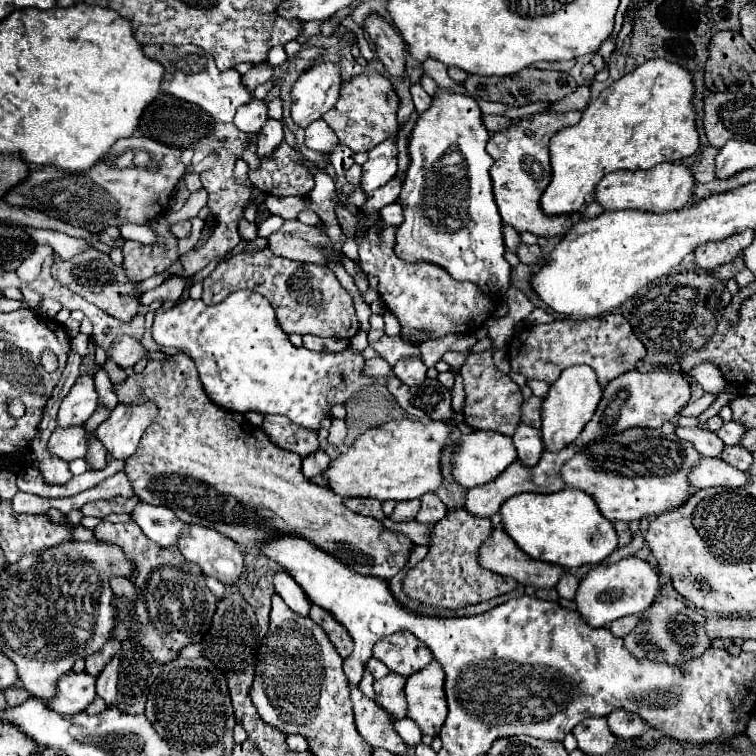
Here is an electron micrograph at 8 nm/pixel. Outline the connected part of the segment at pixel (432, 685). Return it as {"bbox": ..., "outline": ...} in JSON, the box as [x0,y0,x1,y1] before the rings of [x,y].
{"bbox":[405,661,447,735],"outline":[[[431,661],[425,669],[413,673],[407,679],[405,695],[409,703],[407,717],[419,723],[423,733],[439,735],[441,723],[445,723],[447,703],[445,703],[445,671],[437,661]]]}

